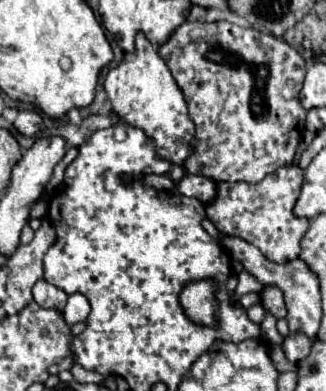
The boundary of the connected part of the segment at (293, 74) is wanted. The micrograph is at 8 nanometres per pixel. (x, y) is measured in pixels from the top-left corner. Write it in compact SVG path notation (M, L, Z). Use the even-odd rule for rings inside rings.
M184 22L166 44L158 48L180 90L186 96L190 118L196 124L194 154L184 170L206 176L214 182L260 182L264 176L290 164L306 130L306 110L298 102L298 92L306 76L306 60L282 38L240 28L230 22Z

